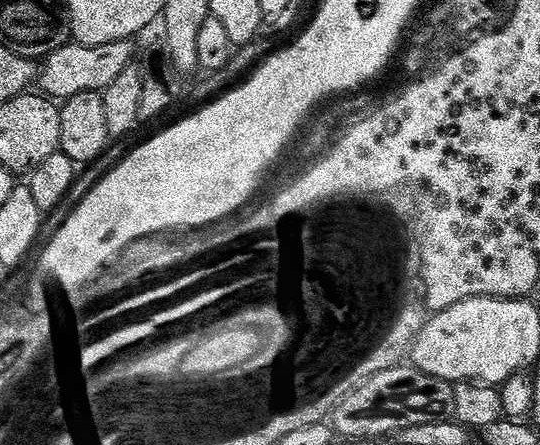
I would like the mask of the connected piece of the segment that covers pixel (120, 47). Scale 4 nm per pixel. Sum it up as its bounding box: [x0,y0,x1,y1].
[40,40,135,101]

